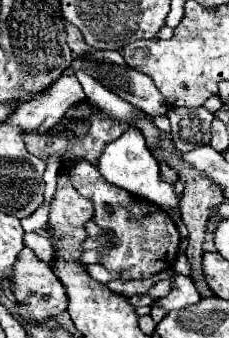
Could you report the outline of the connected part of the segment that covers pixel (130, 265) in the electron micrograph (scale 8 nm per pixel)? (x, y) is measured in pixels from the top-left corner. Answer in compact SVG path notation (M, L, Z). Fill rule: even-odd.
M76 160L70 164L70 170L62 166L60 176L68 176L72 186L88 200L94 202L94 224L102 228L104 238L108 246L98 248L100 252L100 264L108 268L108 272L118 274L122 282L128 280L144 280L150 276L156 276L158 272L172 270L178 258L178 248L180 248L180 232L168 212L164 212L160 206L136 198L130 192L124 192L122 188L116 188L114 184L108 184L104 176L100 176L100 170L86 162L86 160ZM106 204L110 204L114 210L108 212Z

